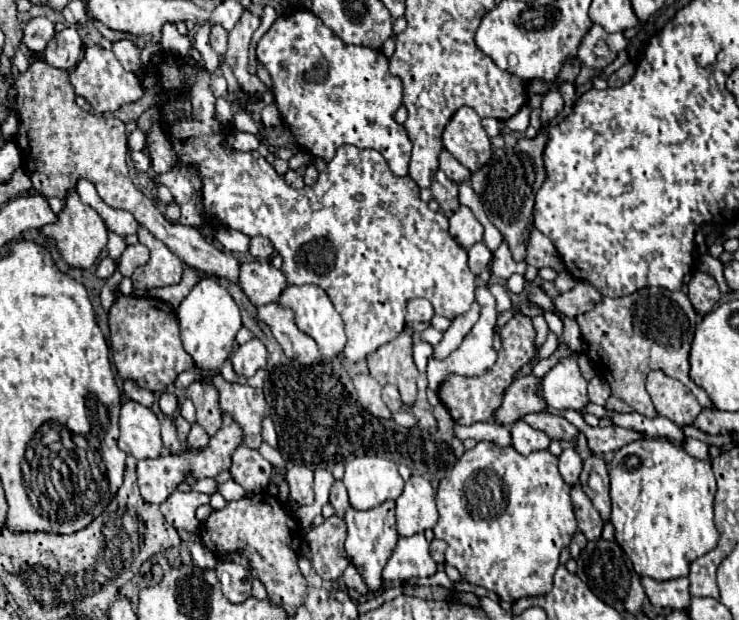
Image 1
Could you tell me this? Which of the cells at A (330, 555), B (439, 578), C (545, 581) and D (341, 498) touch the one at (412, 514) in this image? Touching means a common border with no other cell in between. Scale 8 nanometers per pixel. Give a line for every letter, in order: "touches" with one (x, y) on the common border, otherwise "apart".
A: apart
B: apart
C: touches (436, 508)
D: apart

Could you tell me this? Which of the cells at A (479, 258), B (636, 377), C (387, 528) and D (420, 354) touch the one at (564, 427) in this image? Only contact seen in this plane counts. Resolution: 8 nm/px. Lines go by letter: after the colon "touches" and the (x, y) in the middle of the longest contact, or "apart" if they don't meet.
A: apart
B: apart
C: apart
D: apart

